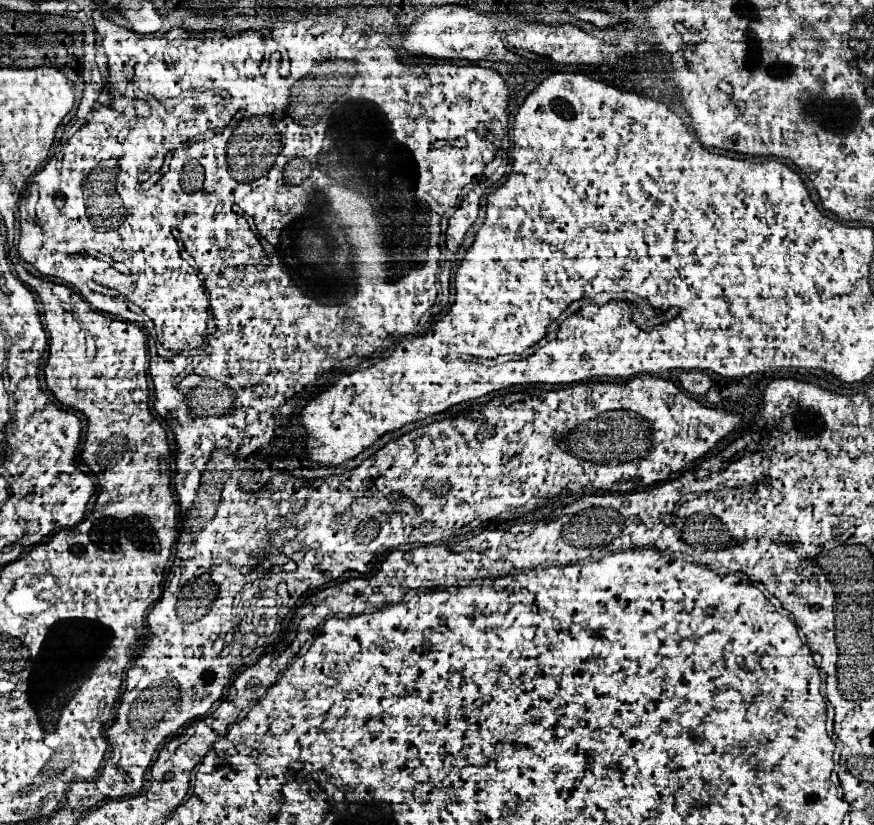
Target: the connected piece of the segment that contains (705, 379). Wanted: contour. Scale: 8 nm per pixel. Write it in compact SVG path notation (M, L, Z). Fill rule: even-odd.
M684 371L684 373L680 375L680 385L682 385L682 389L688 391L688 393L704 395L704 393L710 389L712 379L710 379L706 373L702 373L702 371Z

